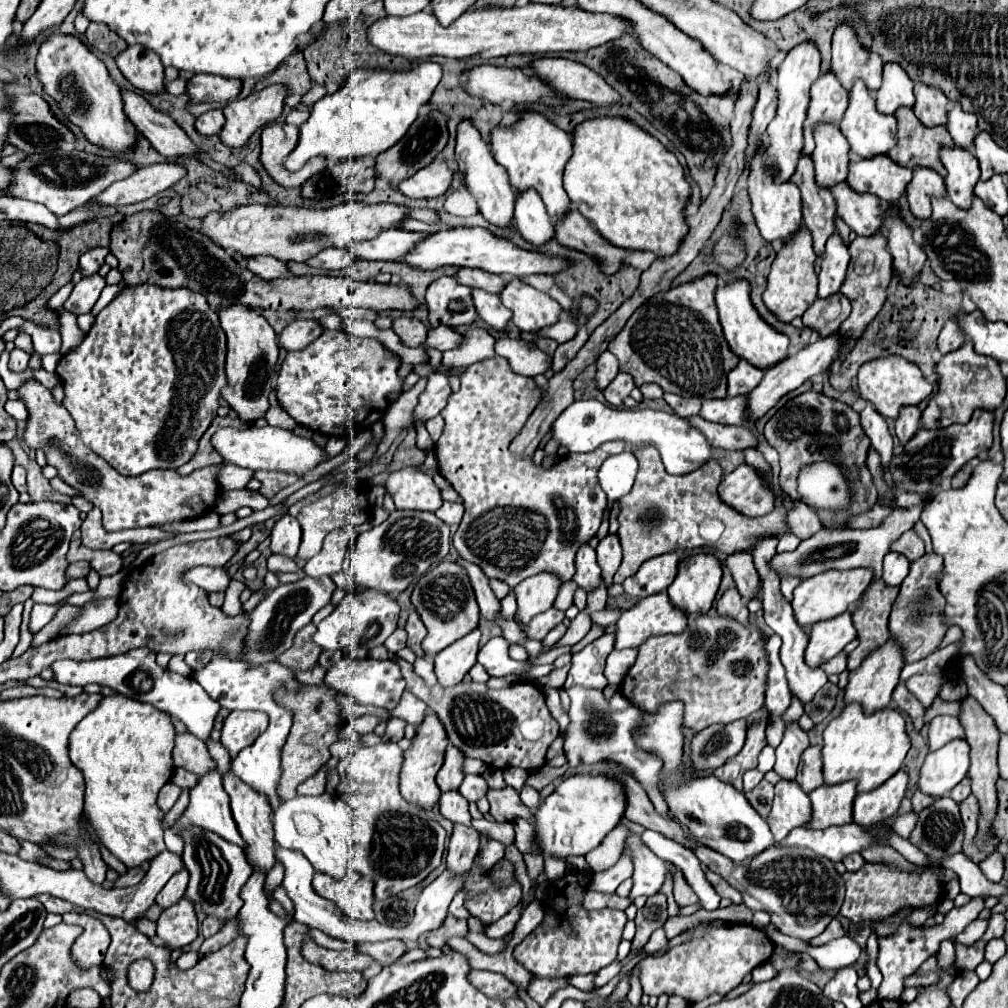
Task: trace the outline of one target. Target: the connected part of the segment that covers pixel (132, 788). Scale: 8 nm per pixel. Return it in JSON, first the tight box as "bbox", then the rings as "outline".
{"bbox":[69,694,175,866],"outline":[[[121,694],[107,696],[99,706],[89,712],[83,722],[69,736],[69,758],[77,766],[85,780],[85,812],[89,822],[97,830],[101,842],[127,866],[141,866],[147,860],[153,860],[165,850],[163,844],[163,812],[157,808],[157,792],[173,776],[173,744],[175,728],[167,712],[157,710],[151,704],[143,704]]]}

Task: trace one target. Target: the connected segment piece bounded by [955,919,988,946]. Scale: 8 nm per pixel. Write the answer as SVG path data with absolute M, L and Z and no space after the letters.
M974 920L969 924L969 926L967 926L967 928L965 928L965 930L963 930L963 932L961 932L961 934L956 936L955 941L967 946L971 946L981 938L987 928L987 925L987 920Z

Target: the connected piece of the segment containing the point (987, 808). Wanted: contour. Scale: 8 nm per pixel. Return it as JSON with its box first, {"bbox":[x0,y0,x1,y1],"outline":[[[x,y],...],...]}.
{"bbox":[961,698,999,838],"outline":[[[965,698],[961,702],[961,724],[965,728],[967,734],[967,744],[971,746],[971,768],[969,768],[969,778],[971,778],[971,790],[977,796],[979,804],[981,804],[981,818],[979,818],[979,832],[977,838],[993,838],[991,834],[991,820],[993,814],[997,810],[997,790],[995,790],[995,782],[999,780],[999,768],[997,768],[997,744],[999,744],[999,734],[997,734],[997,726],[993,726],[993,718],[989,718],[989,714],[985,714],[985,710],[981,710],[981,706],[977,706],[977,702],[973,702],[973,698]]]}

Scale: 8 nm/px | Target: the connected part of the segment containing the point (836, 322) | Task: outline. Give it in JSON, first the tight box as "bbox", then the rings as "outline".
{"bbox":[803,292,851,338],"outline":[[[839,292],[829,298],[817,298],[815,304],[803,314],[803,324],[811,330],[817,330],[821,338],[835,334],[851,314],[851,302]]]}

